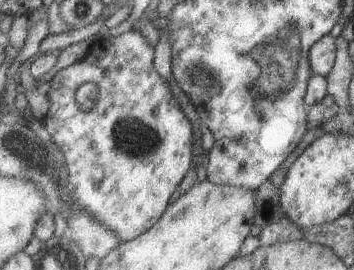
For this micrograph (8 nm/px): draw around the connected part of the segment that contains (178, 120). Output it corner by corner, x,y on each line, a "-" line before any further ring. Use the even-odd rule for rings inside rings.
130,30
108,42
108,50
103,48
98,52
94,48
90,56
56,72
47,90
50,106
42,123
67,158
70,196
76,197
126,242
161,222
174,192
195,165
197,151
194,146
198,132
184,114
168,80
160,76
152,40
148,40
144,32
-
89,82
99,84
102,100
100,108
86,112
77,100
77,92
82,84

